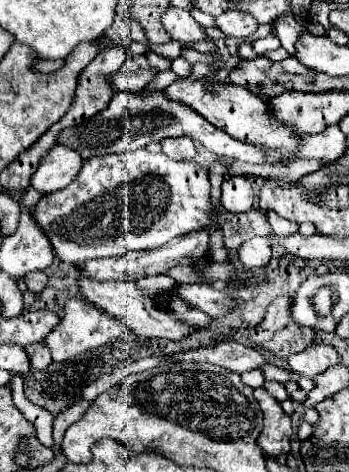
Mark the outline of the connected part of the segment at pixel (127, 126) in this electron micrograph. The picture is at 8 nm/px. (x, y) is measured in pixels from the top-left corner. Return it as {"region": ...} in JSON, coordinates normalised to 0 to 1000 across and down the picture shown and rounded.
{"region":[[[458,191],[395,195],[395,199],[338,195],[304,233],[292,233],[287,242],[275,242],[269,250],[223,267],[206,267],[172,280],[166,301],[212,314],[218,322],[235,326],[241,339],[252,339],[264,331],[395,318],[395,314],[424,309],[430,301],[464,301],[470,292],[487,292],[487,288],[493,292],[539,288],[562,301],[579,301],[607,326],[630,335],[688,339],[688,343],[785,347],[808,331],[808,318],[791,318],[791,314],[745,314],[745,309],[699,305],[688,297],[665,297],[659,288],[648,288],[648,280],[636,280],[630,271],[613,271],[596,254],[579,254],[567,237],[556,237],[550,229],[533,229],[533,220],[504,220],[499,212],[476,212],[476,199]]]}

